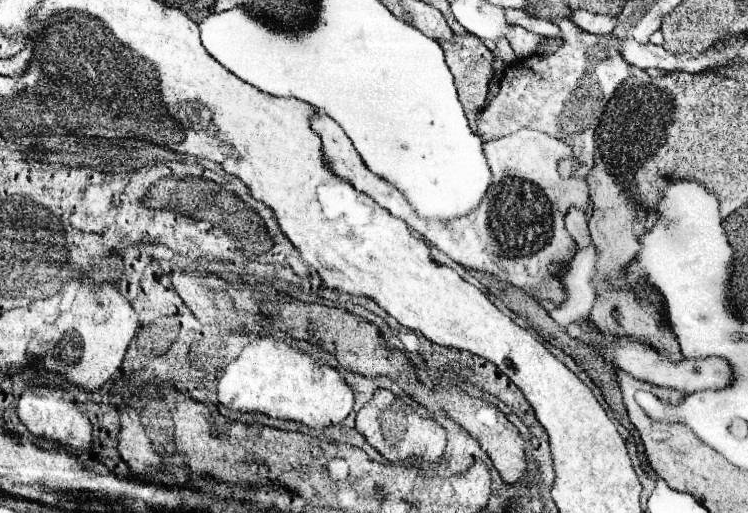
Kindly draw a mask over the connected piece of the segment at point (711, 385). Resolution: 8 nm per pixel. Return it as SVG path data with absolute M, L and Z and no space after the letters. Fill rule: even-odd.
M619 338L609 346L611 354L615 354L617 368L629 372L635 378L641 378L645 382L657 384L657 386L669 386L677 388L685 394L693 394L697 390L717 390L731 382L731 366L723 358L699 358L699 360L681 360L681 362L669 362L663 354L653 350L651 346L645 346L641 342L633 342L629 338Z

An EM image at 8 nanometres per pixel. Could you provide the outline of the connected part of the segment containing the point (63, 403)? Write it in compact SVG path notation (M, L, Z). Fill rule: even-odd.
M39 386L39 390L25 390L25 394L19 400L17 414L33 436L47 438L47 440L53 440L59 444L67 444L77 452L87 452L91 446L91 440L93 440L91 422L85 418L85 414L79 410L79 406L67 398L65 390L43 388L43 386Z

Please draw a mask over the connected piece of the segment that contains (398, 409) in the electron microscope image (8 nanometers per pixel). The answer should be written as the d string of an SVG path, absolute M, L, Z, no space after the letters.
M377 390L373 400L357 412L355 430L387 460L401 462L407 458L423 458L429 464L437 464L445 452L445 430L435 420L423 420L401 398L389 390Z

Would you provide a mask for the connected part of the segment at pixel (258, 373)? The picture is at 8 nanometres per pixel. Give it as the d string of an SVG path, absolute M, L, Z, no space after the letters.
M255 340L243 348L243 352L225 368L223 378L217 384L219 406L235 412L261 412L269 418L301 422L311 430L325 430L341 424L353 410L353 390L349 386L337 386L337 370L315 360L311 356L281 356L275 352L275 340Z

